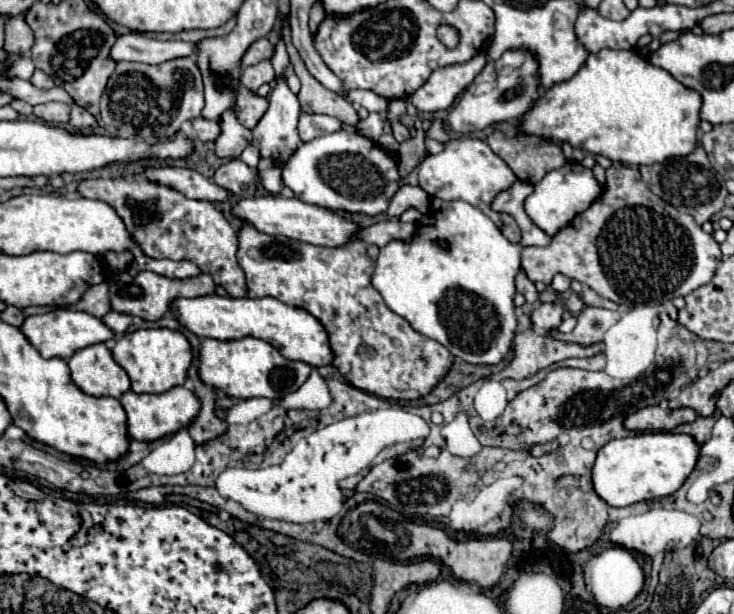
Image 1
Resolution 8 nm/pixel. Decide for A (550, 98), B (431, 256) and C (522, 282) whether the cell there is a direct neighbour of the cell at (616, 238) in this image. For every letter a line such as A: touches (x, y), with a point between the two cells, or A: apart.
A: touches (626, 163)
B: touches (532, 245)
C: touches (527, 276)

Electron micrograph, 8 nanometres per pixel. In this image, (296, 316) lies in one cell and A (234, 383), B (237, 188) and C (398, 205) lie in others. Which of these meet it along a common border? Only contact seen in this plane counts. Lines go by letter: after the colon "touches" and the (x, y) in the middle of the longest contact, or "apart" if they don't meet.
A: touches (263, 341)
B: apart
C: apart

